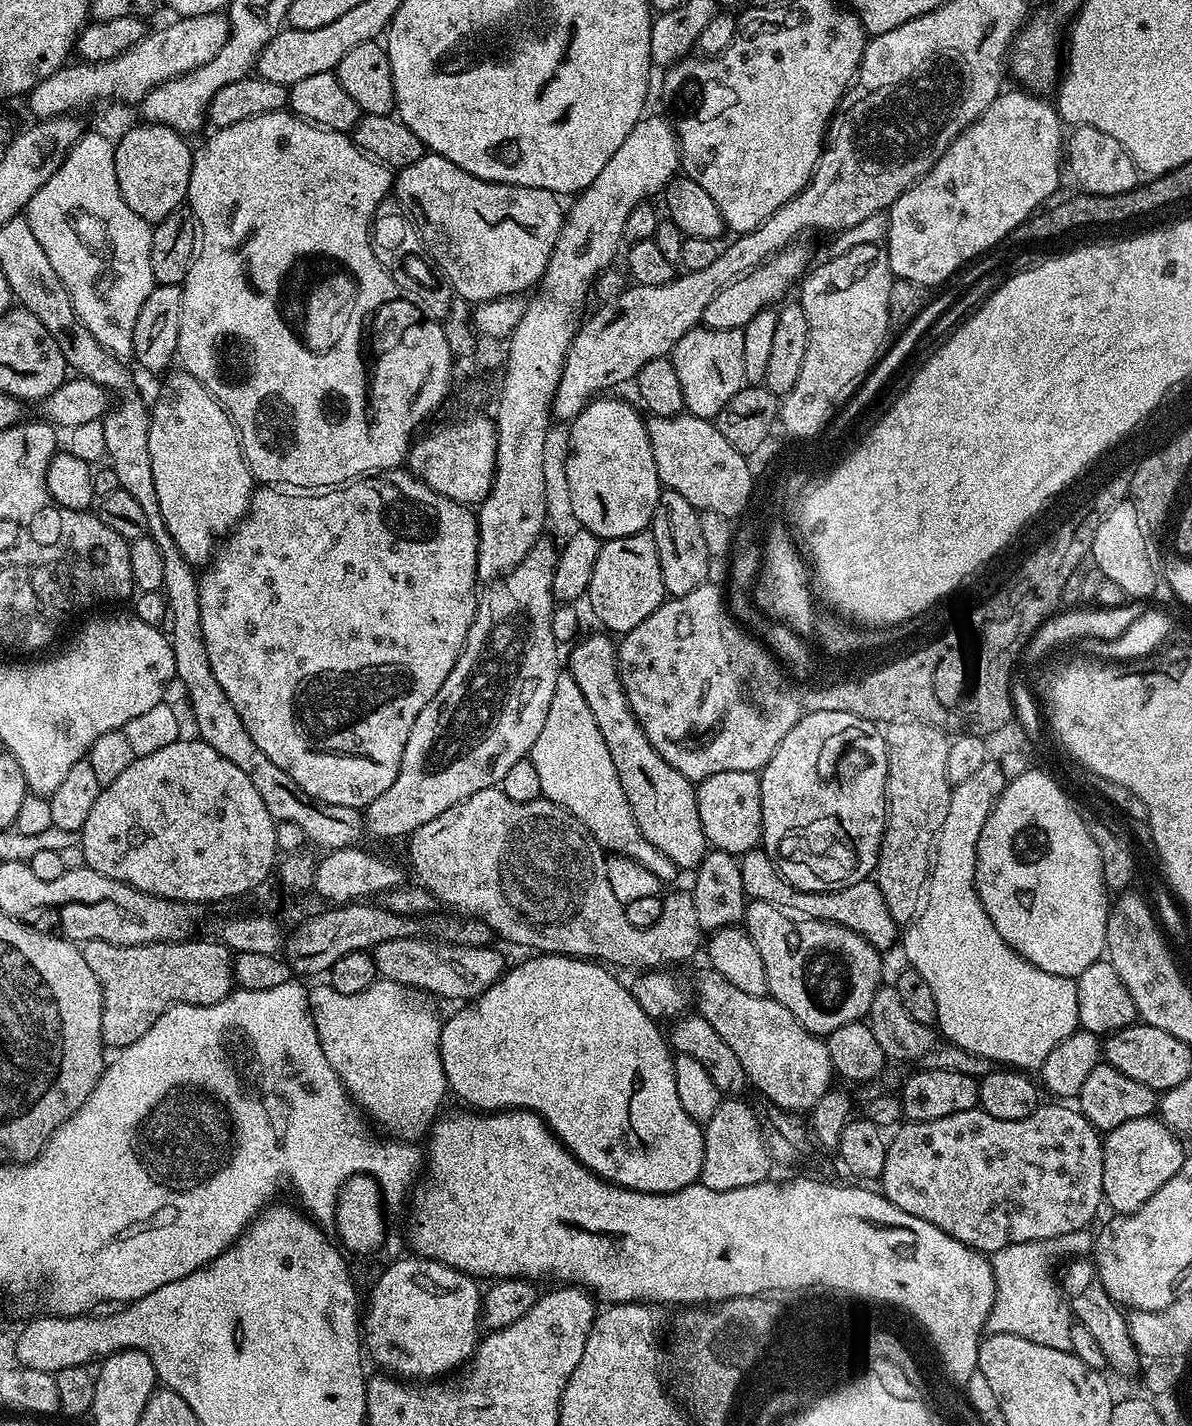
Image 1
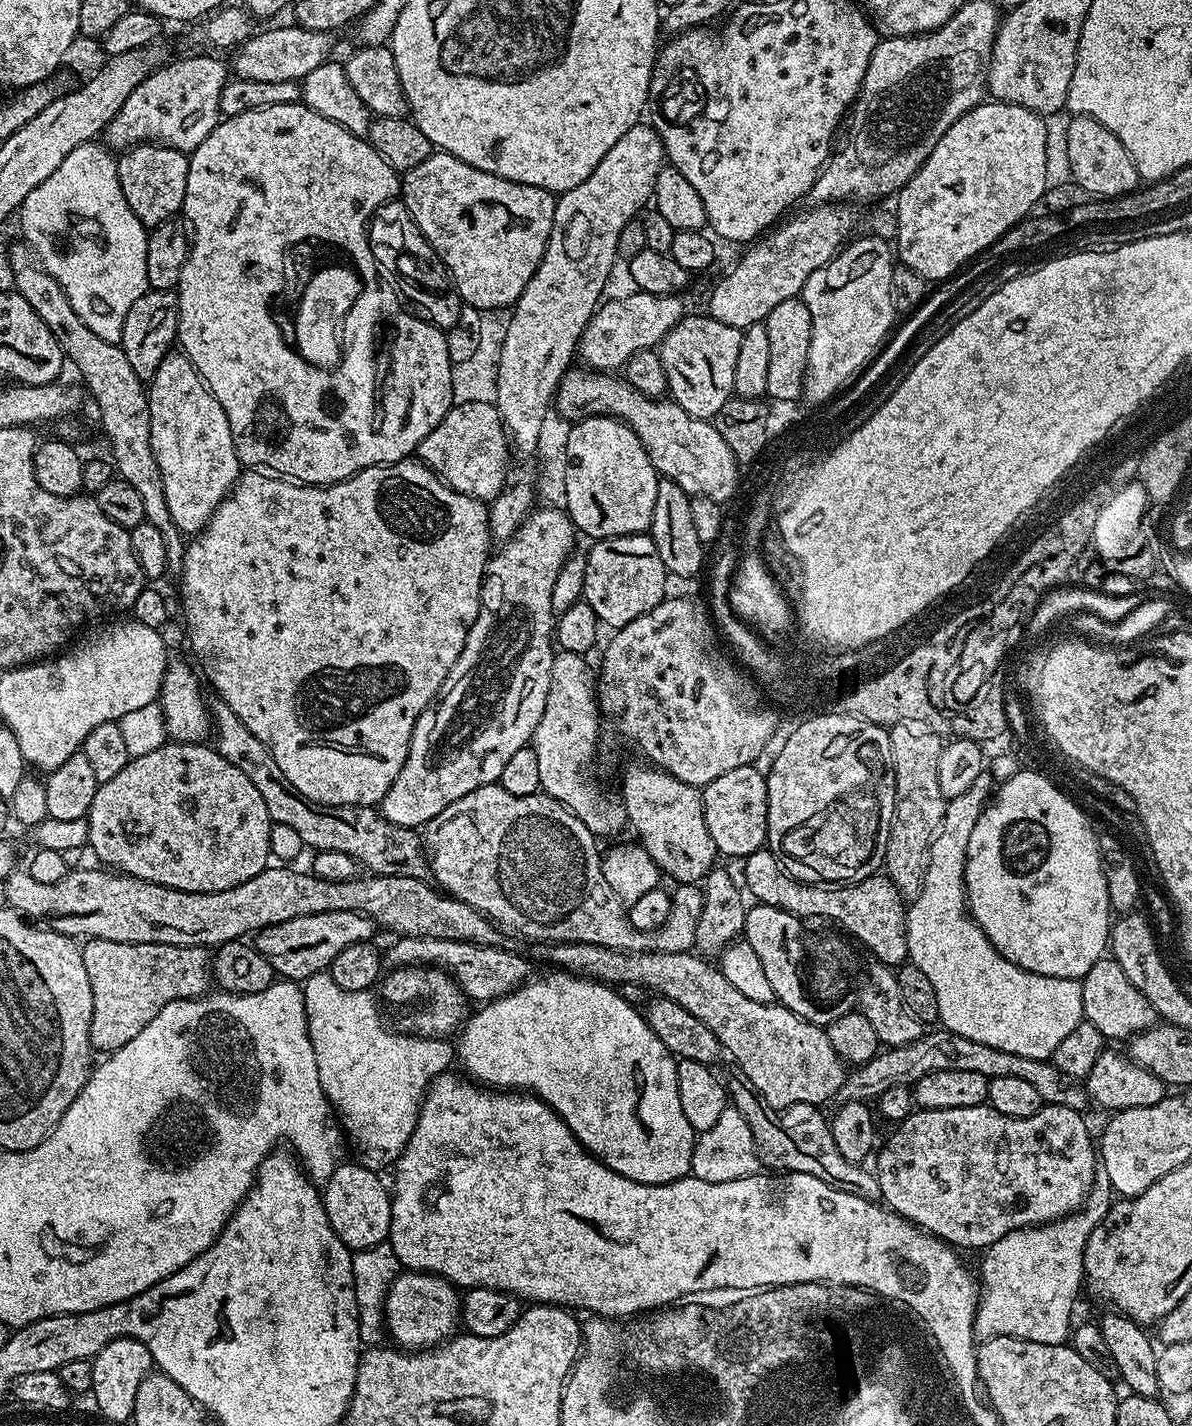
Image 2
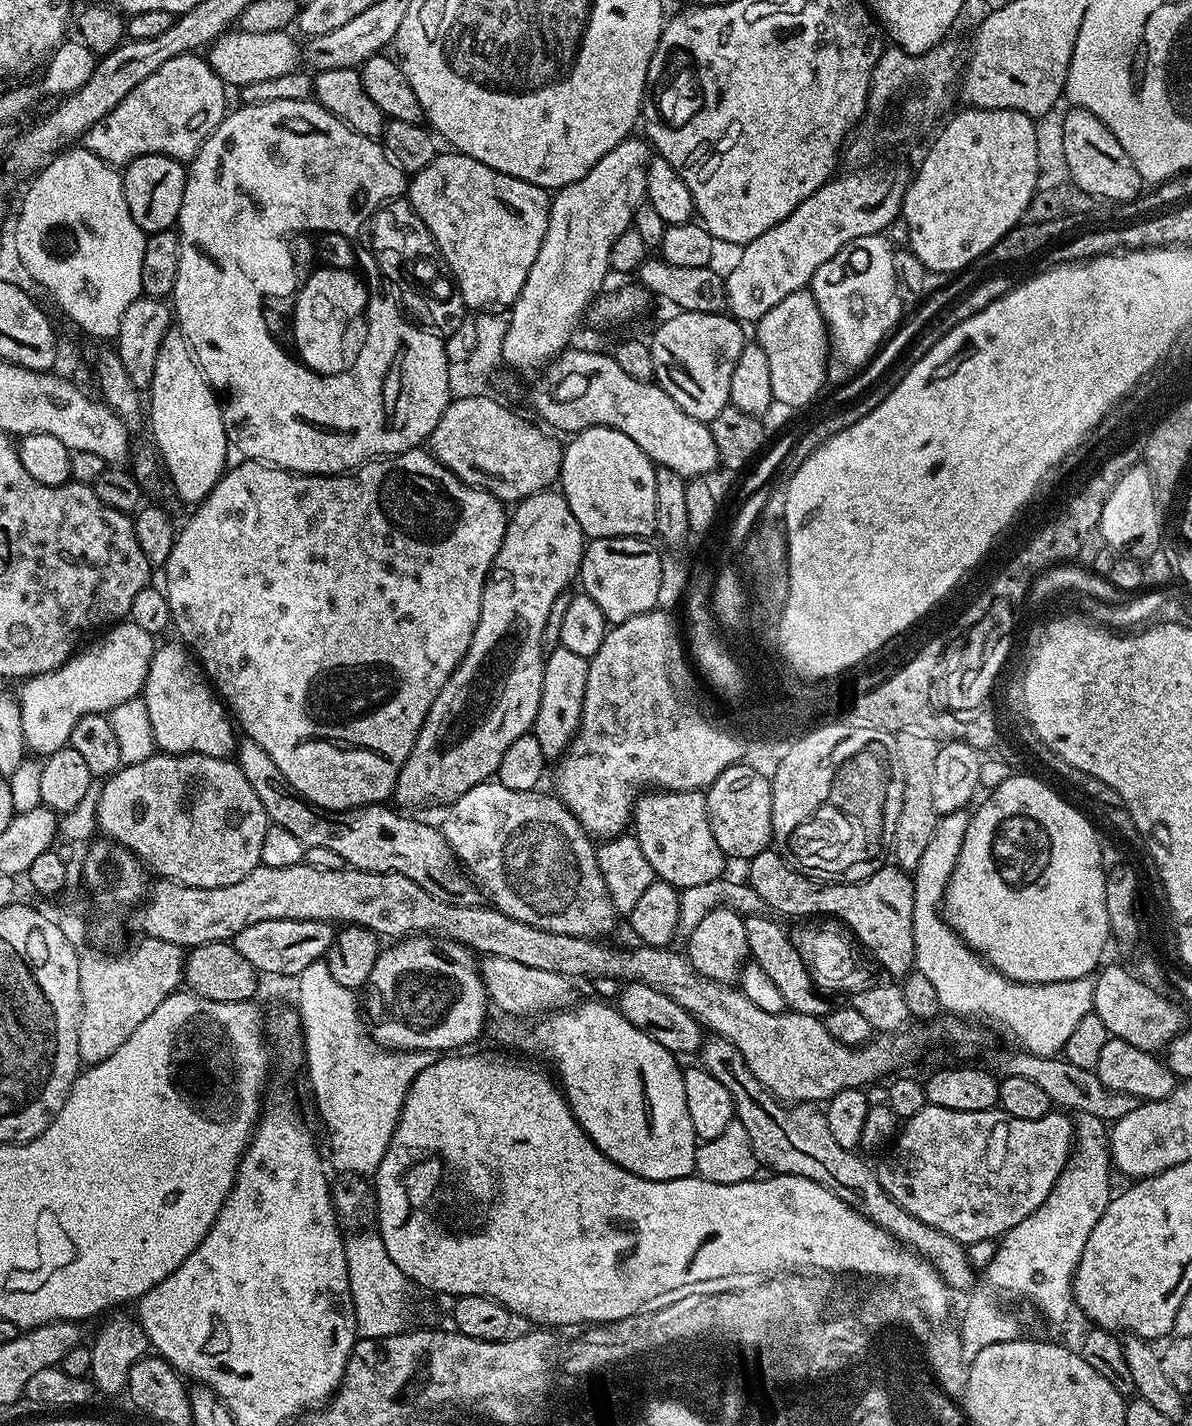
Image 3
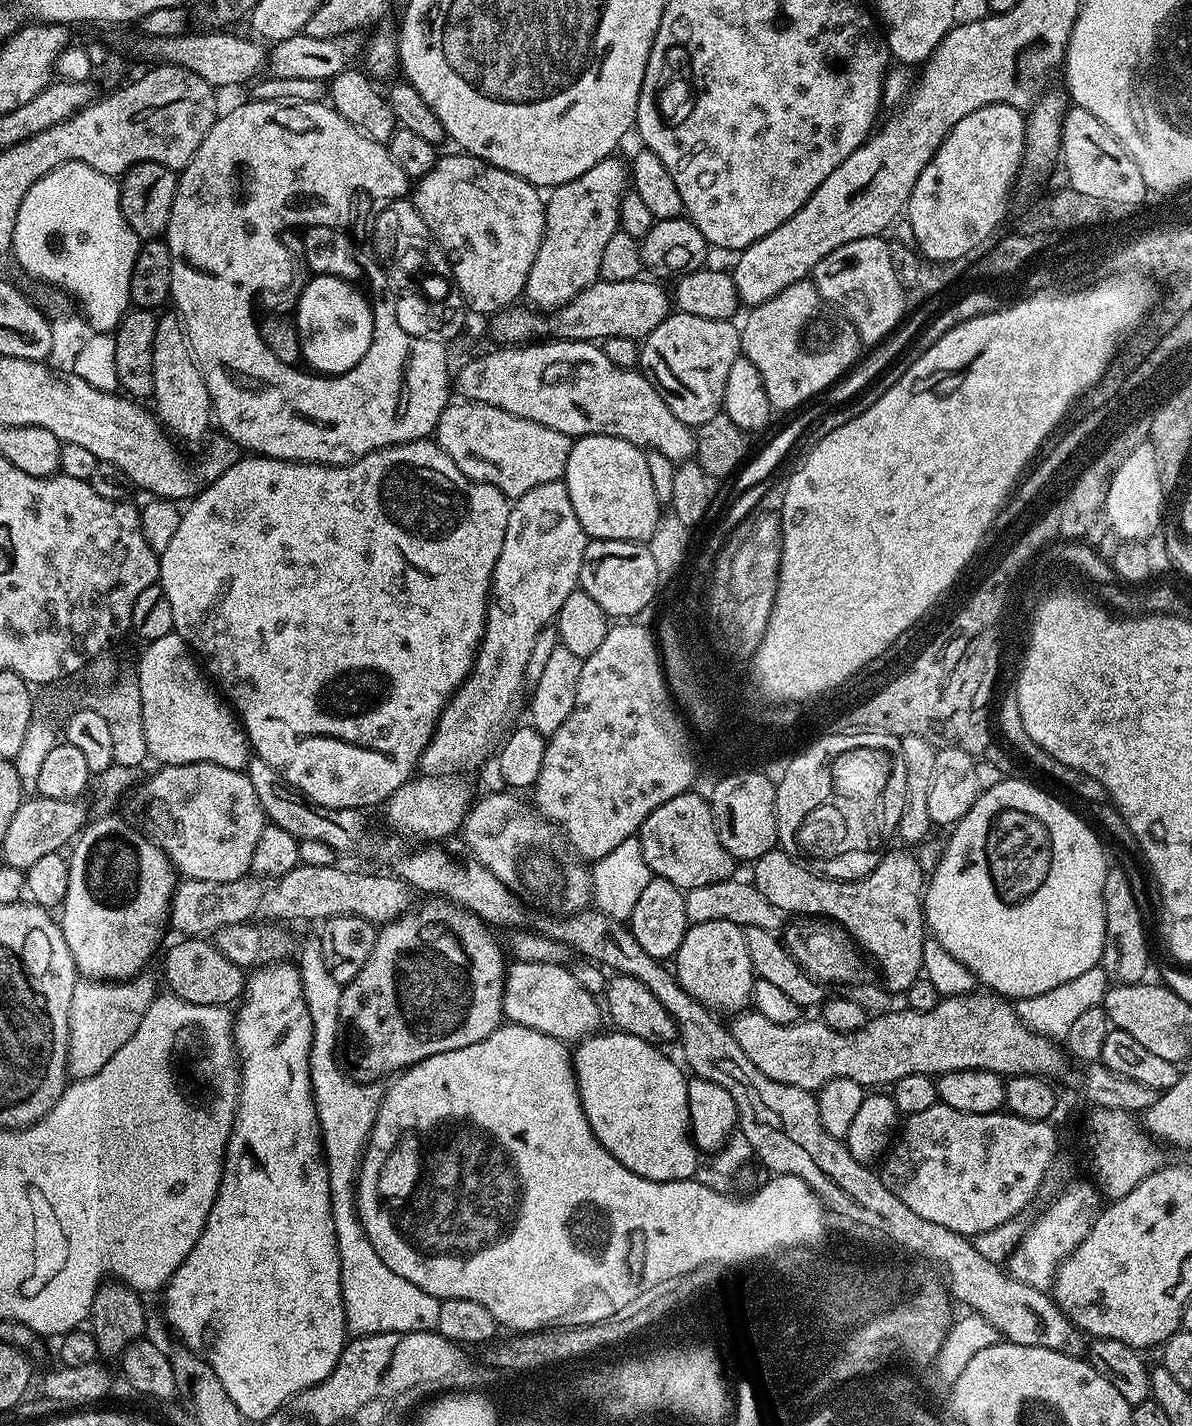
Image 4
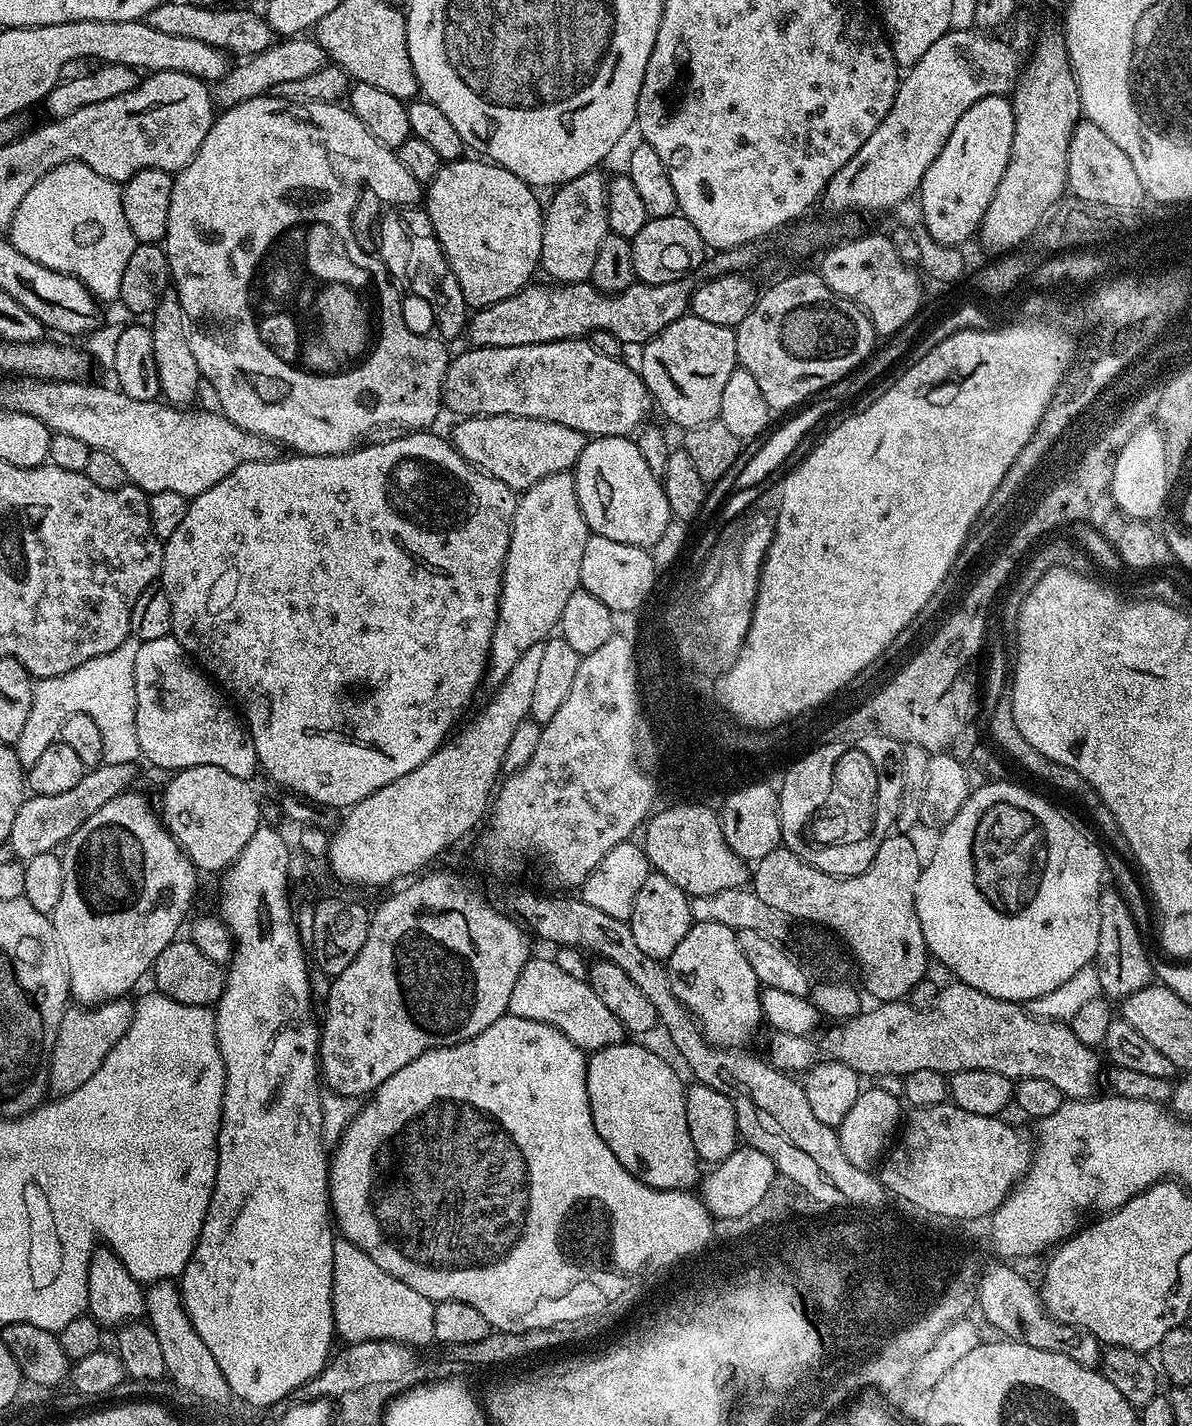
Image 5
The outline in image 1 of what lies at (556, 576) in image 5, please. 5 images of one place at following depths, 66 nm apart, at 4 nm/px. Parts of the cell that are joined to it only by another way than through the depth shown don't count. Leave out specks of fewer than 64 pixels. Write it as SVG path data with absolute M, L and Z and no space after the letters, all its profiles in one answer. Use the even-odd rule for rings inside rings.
M536 543L512 572L491 581L485 592L483 589L470 634L454 670L450 670L450 678L446 678L442 690L426 702L426 710L414 718L410 738L406 738L406 750L402 750L398 778L394 778L390 790L378 794L363 813L369 837L392 840L395 836L411 836L418 826L426 826L426 822L470 798L470 794L497 787L506 778L510 766L525 759L534 742L538 742L538 734L542 734L542 726L546 726L546 714L550 714L554 686L562 674L562 652L554 638L554 630L550 630L554 607L551 582L558 552L544 543Z

